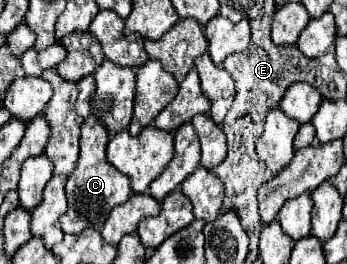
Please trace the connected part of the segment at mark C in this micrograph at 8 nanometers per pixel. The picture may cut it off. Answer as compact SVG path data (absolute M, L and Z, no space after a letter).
M88 116L84 126L82 126L82 136L80 136L80 158L74 168L74 172L68 176L66 182L66 198L68 198L68 210L60 218L62 230L66 234L80 234L84 228L96 228L100 230L102 224L106 222L110 210L116 204L122 204L130 198L132 188L130 180L118 172L114 166L108 164L106 160L106 146L108 146L108 130L96 122L96 118Z

